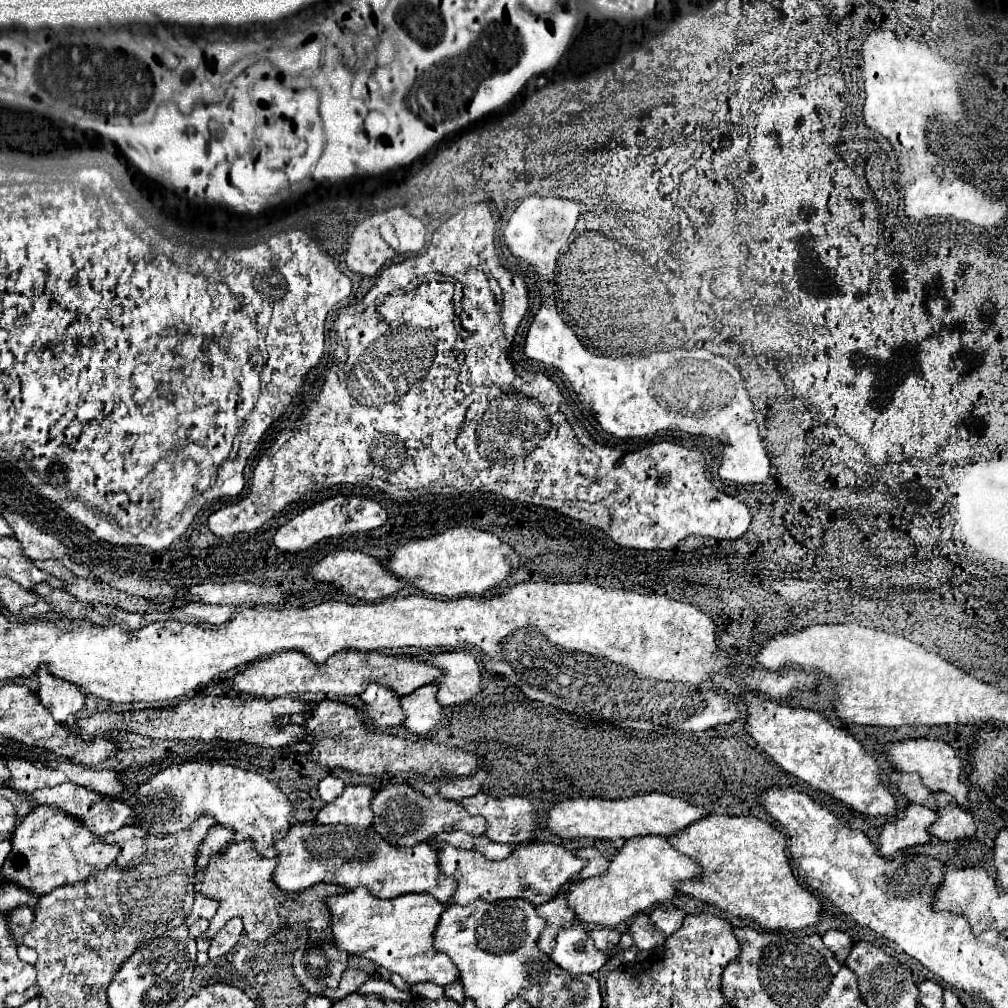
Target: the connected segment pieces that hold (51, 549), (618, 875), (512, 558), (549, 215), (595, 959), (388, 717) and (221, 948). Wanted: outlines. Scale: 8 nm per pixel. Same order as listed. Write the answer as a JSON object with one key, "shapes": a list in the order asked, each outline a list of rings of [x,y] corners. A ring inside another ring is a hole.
{"shapes":[[[[6,510],[6,522],[14,528],[14,534],[16,534],[16,540],[24,546],[24,554],[32,560],[50,560],[50,558],[56,558],[56,560],[64,560],[68,562],[68,556],[62,554],[62,544],[52,536],[52,534],[46,534],[46,532],[40,532],[38,528],[34,528],[30,522],[26,522],[20,514],[12,512],[12,510]]],[[[636,836],[636,838],[626,840],[626,844],[616,852],[606,874],[572,884],[568,892],[568,904],[576,912],[578,920],[582,922],[590,922],[598,926],[618,926],[620,922],[628,922],[632,916],[650,910],[654,904],[672,902],[680,894],[676,886],[688,880],[702,882],[702,868],[696,862],[692,862],[688,856],[676,850],[664,836]]],[[[458,526],[432,538],[404,544],[386,560],[386,566],[426,594],[442,594],[448,598],[466,594],[482,596],[498,588],[514,570],[518,570],[520,554],[492,532]]],[[[526,196],[520,200],[516,210],[512,212],[504,238],[510,248],[510,252],[522,260],[526,260],[530,266],[536,268],[538,276],[546,276],[546,266],[554,266],[554,262],[562,260],[562,250],[566,248],[568,238],[572,236],[578,220],[580,220],[582,208],[580,202],[560,196]]],[[[564,926],[558,930],[550,958],[570,974],[594,974],[610,960],[606,954],[596,950],[592,938],[578,926]]],[[[370,684],[362,694],[362,702],[368,708],[368,716],[372,718],[374,726],[386,728],[392,726],[392,714],[404,714],[400,706],[400,696],[396,696],[388,686]]],[[[240,918],[228,920],[226,926],[224,926],[224,928],[212,938],[212,942],[210,942],[210,950],[208,950],[210,960],[220,958],[220,956],[224,956],[226,952],[230,952],[230,950],[236,946],[240,934],[242,934],[242,920],[240,920]]]]}

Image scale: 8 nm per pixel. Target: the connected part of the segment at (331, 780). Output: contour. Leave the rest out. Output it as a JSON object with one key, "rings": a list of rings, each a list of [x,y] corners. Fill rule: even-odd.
{"rings":[[[328,774],[324,780],[320,780],[318,792],[320,792],[320,798],[322,798],[324,802],[332,802],[332,800],[336,800],[336,798],[342,794],[344,787],[345,784],[340,778]]]}

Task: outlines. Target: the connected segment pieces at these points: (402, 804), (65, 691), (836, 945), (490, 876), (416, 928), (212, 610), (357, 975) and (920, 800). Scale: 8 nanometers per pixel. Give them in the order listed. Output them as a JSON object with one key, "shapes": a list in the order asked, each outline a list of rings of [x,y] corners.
{"shapes":[[[[388,784],[372,798],[370,808],[374,812],[374,828],[376,832],[394,846],[412,846],[416,842],[430,840],[434,834],[446,830],[464,830],[472,836],[480,836],[486,832],[486,820],[472,816],[464,810],[460,802],[446,800],[440,794],[424,796],[414,790],[410,784]]],[[[46,664],[38,668],[38,696],[40,702],[50,710],[56,722],[68,722],[80,708],[84,708],[84,694],[80,686],[70,684],[62,678],[56,678],[54,674],[48,672]]],[[[828,930],[824,936],[822,936],[822,942],[824,946],[836,956],[836,960],[840,964],[844,964],[850,948],[852,948],[852,940],[846,932],[840,932],[840,930]]],[[[532,842],[522,848],[516,848],[514,854],[510,854],[502,862],[490,862],[474,850],[458,850],[454,846],[444,846],[440,850],[442,872],[454,874],[458,878],[458,890],[452,902],[460,906],[466,906],[476,898],[484,898],[488,902],[504,898],[524,898],[534,906],[540,906],[554,898],[568,880],[576,878],[584,866],[586,866],[584,858],[578,858],[564,846],[550,842]]],[[[356,888],[340,896],[330,896],[326,906],[332,912],[332,934],[336,946],[348,954],[360,954],[374,964],[400,974],[408,984],[434,982],[448,986],[458,982],[458,968],[450,958],[434,950],[432,934],[444,906],[430,894],[406,894],[392,900],[374,898],[366,888]]],[[[190,602],[182,608],[186,616],[194,622],[208,622],[208,624],[223,624],[233,616],[234,609],[228,605],[210,605]]],[[[348,968],[348,970],[342,974],[340,986],[338,986],[336,990],[324,990],[322,994],[324,994],[326,998],[330,998],[332,1002],[338,1002],[338,1000],[342,1000],[344,996],[356,992],[358,986],[362,986],[366,980],[368,980],[368,974],[364,974],[364,972],[360,972],[360,970],[354,970],[354,968]]],[[[894,772],[890,776],[890,782],[896,784],[910,802],[920,804],[920,806],[926,806],[930,810],[936,810],[938,802],[934,798],[934,792],[932,790],[926,790],[926,786],[922,786],[922,778],[918,778],[918,774]]]]}

